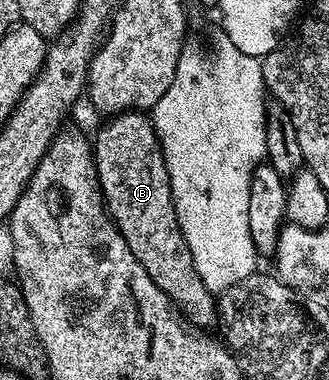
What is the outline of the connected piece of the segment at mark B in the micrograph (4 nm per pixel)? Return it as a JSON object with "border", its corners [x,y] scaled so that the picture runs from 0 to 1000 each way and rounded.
{"border":[[[432,289],[365,295],[325,316],[334,318],[280,368],[286,445],[298,450],[298,497],[310,503],[319,555],[377,637],[389,637],[389,658],[413,668],[413,689],[511,774],[520,803],[593,866],[635,866],[635,853],[657,842],[657,779],[608,742],[584,658],[559,637],[468,318]]]}

